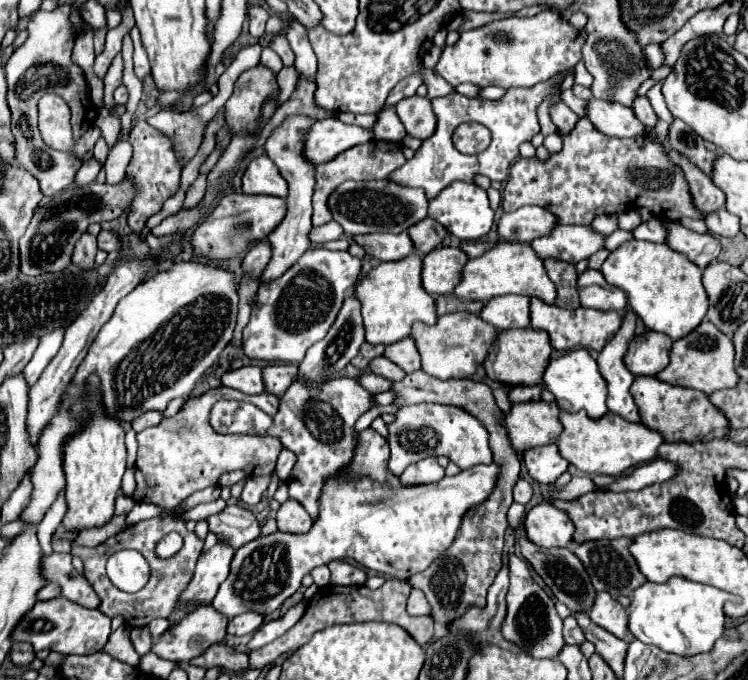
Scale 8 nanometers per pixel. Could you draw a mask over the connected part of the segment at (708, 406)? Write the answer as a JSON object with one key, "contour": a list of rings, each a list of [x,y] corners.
{"contour":[[[636,377],[632,385],[632,397],[638,405],[640,419],[650,429],[662,433],[666,443],[696,443],[696,441],[712,441],[728,437],[728,417],[710,403],[706,393],[696,389],[686,389],[678,385],[670,385],[660,381],[658,377]]]}

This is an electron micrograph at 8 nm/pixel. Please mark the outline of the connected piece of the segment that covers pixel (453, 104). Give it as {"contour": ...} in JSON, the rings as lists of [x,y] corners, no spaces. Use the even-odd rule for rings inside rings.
{"contour":[[[568,71],[554,75],[550,81],[534,85],[530,89],[522,89],[522,87],[512,87],[506,91],[506,95],[502,99],[490,101],[490,99],[480,99],[480,97],[464,97],[458,93],[452,93],[448,97],[438,97],[436,101],[432,101],[434,113],[438,117],[438,125],[432,137],[422,141],[422,147],[416,151],[416,155],[406,161],[400,169],[392,171],[388,175],[388,181],[402,185],[402,187],[420,187],[424,189],[428,199],[434,199],[444,187],[448,187],[452,181],[466,181],[472,183],[474,175],[486,175],[492,181],[506,181],[508,177],[508,169],[512,165],[512,161],[518,157],[518,147],[524,141],[530,141],[538,131],[538,117],[536,117],[536,109],[540,105],[540,101],[552,91],[552,87],[556,83],[562,83]],[[466,121],[476,121],[486,125],[492,131],[492,143],[488,145],[488,149],[484,153],[478,155],[464,155],[460,153],[454,145],[452,145],[452,133],[460,123]]]}

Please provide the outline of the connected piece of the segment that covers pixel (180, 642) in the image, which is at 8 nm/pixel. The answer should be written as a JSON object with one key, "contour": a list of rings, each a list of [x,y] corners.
{"contour":[[[212,605],[194,609],[176,629],[168,629],[152,645],[152,653],[162,659],[182,663],[202,655],[208,647],[222,643],[230,619],[218,613]]]}

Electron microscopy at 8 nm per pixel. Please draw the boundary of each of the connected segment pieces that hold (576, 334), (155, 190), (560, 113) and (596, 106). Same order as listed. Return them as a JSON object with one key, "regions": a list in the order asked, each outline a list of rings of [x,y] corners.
{"regions":[[[[530,299],[530,321],[532,321],[530,323],[532,329],[542,329],[550,335],[550,343],[558,351],[576,349],[576,347],[588,347],[594,351],[602,351],[606,341],[622,325],[622,317],[616,311],[594,311],[594,309],[586,309],[586,307],[568,311],[568,309],[556,307],[556,305],[544,305],[544,301],[536,301],[536,299]]],[[[144,119],[134,123],[134,127],[128,135],[128,141],[134,149],[134,155],[126,169],[126,175],[130,181],[136,181],[136,195],[128,209],[128,227],[134,231],[142,231],[146,225],[146,219],[150,215],[158,213],[162,209],[162,203],[178,191],[180,173],[182,173],[184,163],[182,163],[180,155],[174,151],[172,139],[168,135],[164,135],[162,131],[154,129],[152,125],[148,125]]],[[[562,101],[556,105],[550,105],[550,117],[560,127],[562,133],[568,133],[568,129],[572,129],[572,125],[576,125],[578,121],[578,115],[572,109],[568,109]]],[[[590,99],[586,105],[586,117],[598,131],[610,137],[636,137],[648,133],[648,127],[636,121],[630,107],[616,105],[612,101]]]]}

